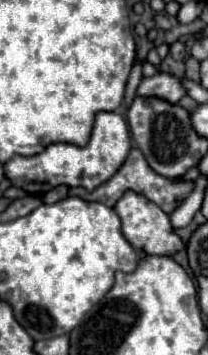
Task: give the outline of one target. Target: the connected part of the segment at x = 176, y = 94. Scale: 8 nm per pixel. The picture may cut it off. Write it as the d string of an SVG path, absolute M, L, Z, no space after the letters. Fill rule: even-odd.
M157 72L151 78L143 78L137 92L141 96L157 96L157 98L169 100L171 104L179 102L187 94L181 78L177 78L175 74L165 74L165 72Z

